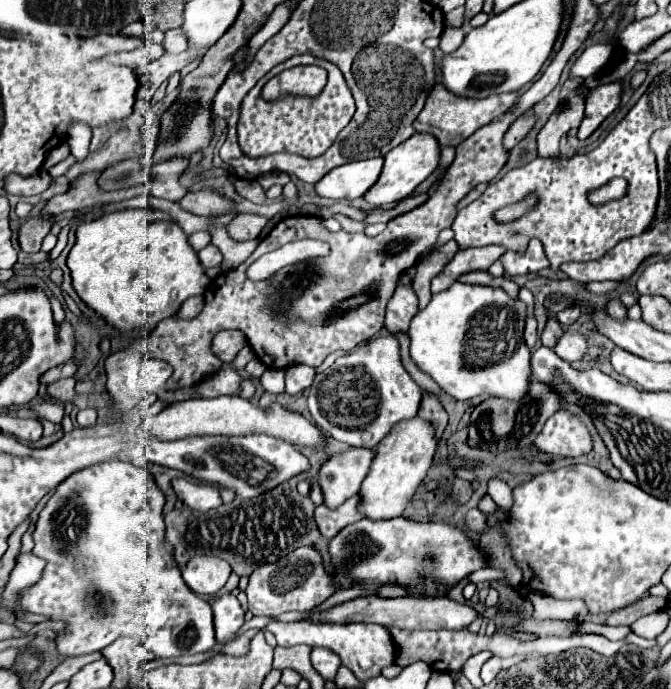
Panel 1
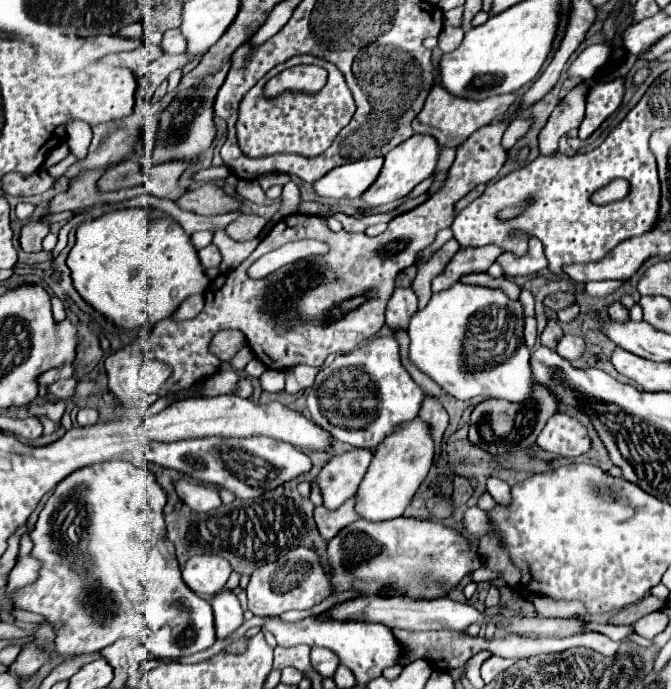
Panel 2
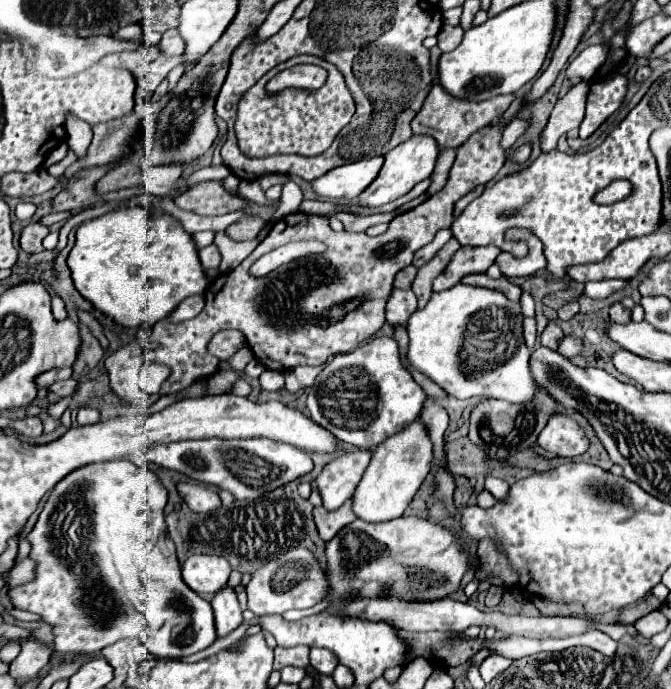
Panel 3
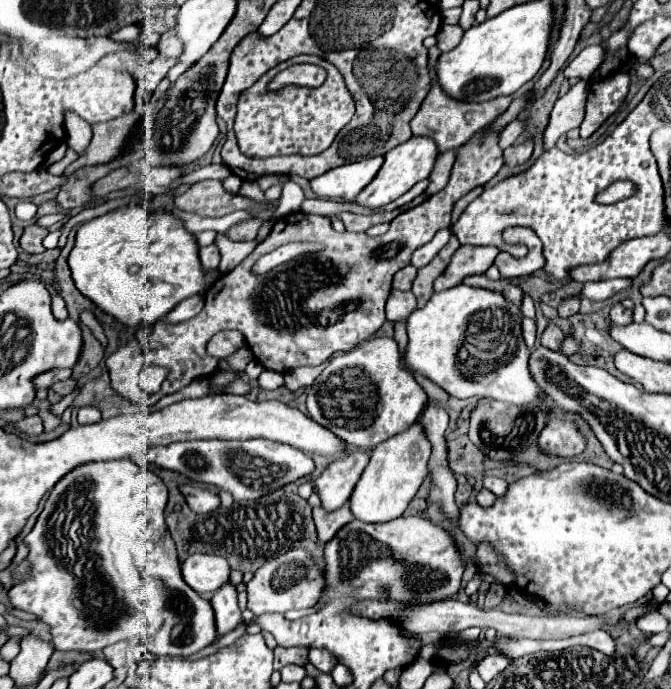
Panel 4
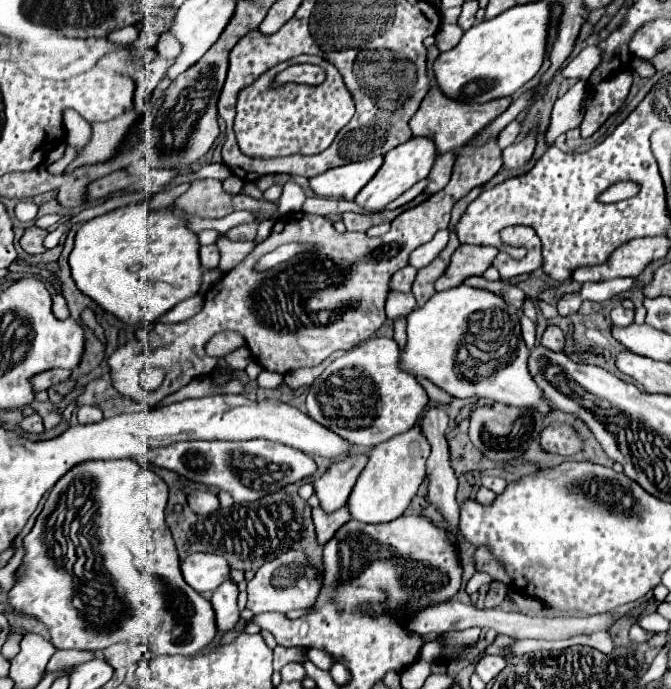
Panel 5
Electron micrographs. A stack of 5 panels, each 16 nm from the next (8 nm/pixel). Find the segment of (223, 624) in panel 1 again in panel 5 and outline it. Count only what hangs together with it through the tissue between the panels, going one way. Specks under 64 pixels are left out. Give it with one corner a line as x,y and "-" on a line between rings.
228,578
220,584
212,596
212,608
216,612
216,628
218,632
230,632
240,622
240,608
236,604
238,586

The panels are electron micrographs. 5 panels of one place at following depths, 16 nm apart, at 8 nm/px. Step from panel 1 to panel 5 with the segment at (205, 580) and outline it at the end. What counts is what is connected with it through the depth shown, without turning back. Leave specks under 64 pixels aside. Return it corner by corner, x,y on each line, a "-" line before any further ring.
190,554
182,562
182,576
196,592
214,592
230,574
228,562
218,554

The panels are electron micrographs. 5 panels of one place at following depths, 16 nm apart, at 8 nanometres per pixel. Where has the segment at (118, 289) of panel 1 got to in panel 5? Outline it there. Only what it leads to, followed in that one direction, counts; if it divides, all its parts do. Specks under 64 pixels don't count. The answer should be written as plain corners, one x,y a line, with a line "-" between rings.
144,202
141,205
128,204
84,222
68,258
78,290
126,324
142,320
154,324
178,302
202,290
196,234
186,228
178,212
150,210

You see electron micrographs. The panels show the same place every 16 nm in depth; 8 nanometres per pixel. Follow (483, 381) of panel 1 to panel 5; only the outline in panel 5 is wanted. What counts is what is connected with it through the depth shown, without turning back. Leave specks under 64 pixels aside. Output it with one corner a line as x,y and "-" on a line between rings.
460,284
452,290
436,292
422,308
416,308
416,312
408,316
408,342
404,352
400,354
400,368
414,376
432,380
454,398
478,396
512,406
534,406
544,416
548,416
552,408
548,408
548,402
542,398
540,388
528,372
528,356
530,350
522,340
518,308
510,308
510,304
504,304
500,294

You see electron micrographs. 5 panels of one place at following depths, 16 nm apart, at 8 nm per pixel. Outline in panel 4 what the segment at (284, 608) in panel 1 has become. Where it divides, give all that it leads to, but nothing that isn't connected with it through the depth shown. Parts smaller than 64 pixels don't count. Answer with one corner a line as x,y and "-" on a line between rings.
296,548
272,562
264,564
262,568
258,568
254,572
252,580
246,586
248,610
252,610
256,616
260,616
266,612
284,614
292,608
312,608
320,600
324,588
326,588
326,580
324,580
322,570
314,562
314,558
304,548

